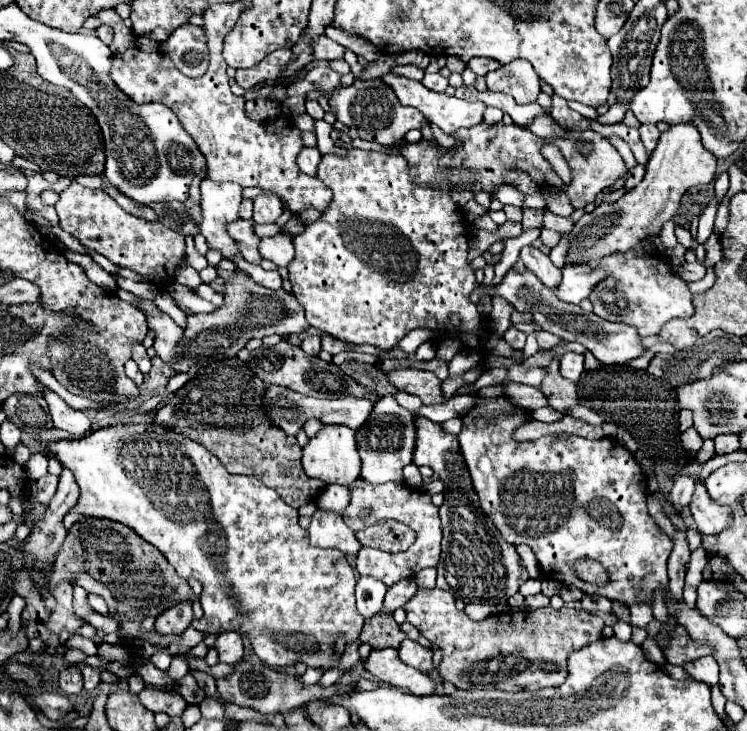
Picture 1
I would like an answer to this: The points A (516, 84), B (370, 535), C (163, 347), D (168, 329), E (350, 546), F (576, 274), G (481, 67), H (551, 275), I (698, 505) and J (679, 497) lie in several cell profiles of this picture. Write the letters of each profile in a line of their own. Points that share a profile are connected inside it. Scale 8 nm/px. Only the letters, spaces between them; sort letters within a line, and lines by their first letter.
A
B
C D
E
F
G
H
I
J

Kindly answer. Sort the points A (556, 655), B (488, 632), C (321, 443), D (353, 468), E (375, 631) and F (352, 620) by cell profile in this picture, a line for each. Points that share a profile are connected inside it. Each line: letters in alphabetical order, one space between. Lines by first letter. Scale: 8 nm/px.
A B
C D
E
F

